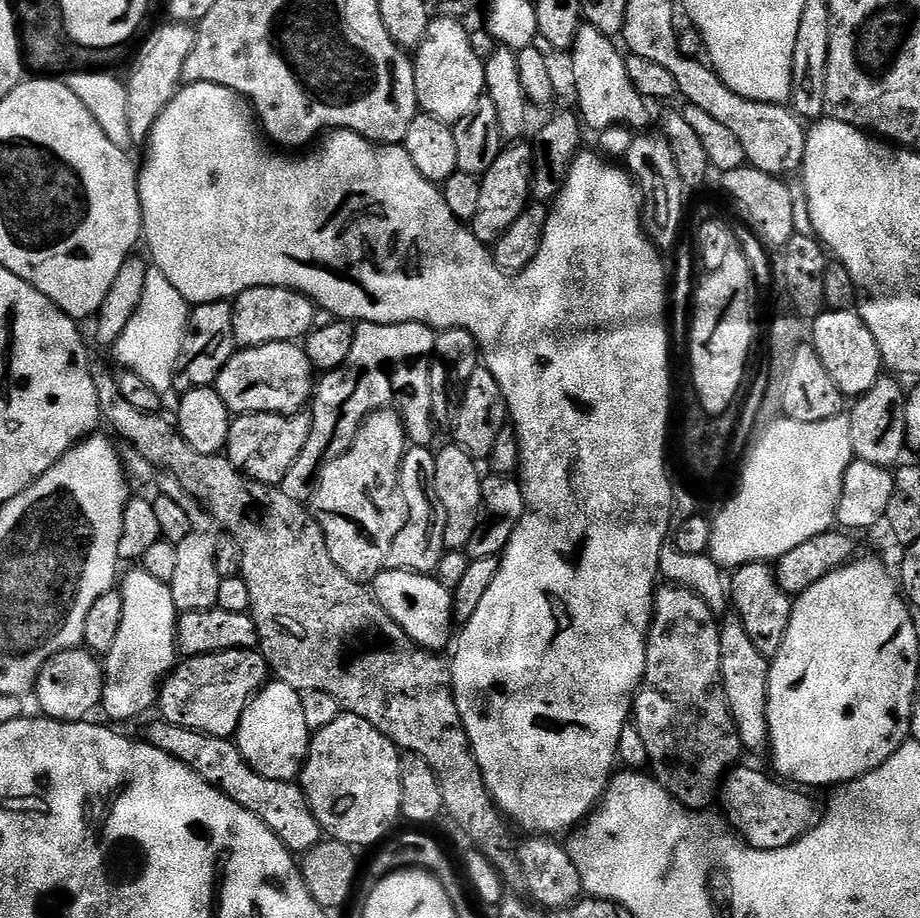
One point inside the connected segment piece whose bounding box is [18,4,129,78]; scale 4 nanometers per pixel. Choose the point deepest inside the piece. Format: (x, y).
(46, 47)

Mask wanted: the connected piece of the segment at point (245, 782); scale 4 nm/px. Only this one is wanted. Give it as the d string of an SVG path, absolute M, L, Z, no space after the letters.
M157 719L157 724L148 728L147 743L152 744L162 754L170 754L178 762L182 762L190 770L198 773L207 784L227 794L238 806L250 810L292 851L293 854L307 854L313 846L321 843L322 829L318 818L310 810L310 802L306 798L303 787L291 780L271 780L258 774L242 758L231 739L223 740L217 736L207 736L182 726L169 724L167 720Z

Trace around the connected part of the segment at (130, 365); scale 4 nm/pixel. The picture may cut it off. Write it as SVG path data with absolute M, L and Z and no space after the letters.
M152 266L149 269L144 276L142 300L138 304L137 312L116 340L114 351L127 371L139 376L150 373L160 376L164 381L171 381L188 329L190 305L182 298L182 294L178 294L178 290L174 290L174 282L170 282L170 278L166 278L160 268Z

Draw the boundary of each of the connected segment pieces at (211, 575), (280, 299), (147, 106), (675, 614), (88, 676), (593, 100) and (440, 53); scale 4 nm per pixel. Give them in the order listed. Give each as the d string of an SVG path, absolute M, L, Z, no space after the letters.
M185 495L182 500L186 518L190 518L190 532L176 545L178 567L171 582L172 597L177 613L215 608L218 602L218 586L221 576L216 565L216 541L218 525L214 517L193 496Z
M254 287L235 297L232 304L234 338L241 349L257 348L270 342L300 342L317 323L316 312L317 305L300 292L290 291L289 288Z
M167 22L140 48L140 53L131 61L132 73L126 76L128 101L126 114L130 121L130 134L133 145L143 145L151 137L158 118L166 106L176 97L190 50L194 50L197 29L191 24Z
M665 583L656 589L656 611L652 614L652 629L648 632L648 645L646 646L646 674L640 684L640 691L634 697L632 716L636 729L642 734L642 742L646 742L646 754L649 761L656 763L655 775L661 784L665 785L669 794L679 800L689 810L707 809L707 804L717 799L720 785L725 776L732 771L736 760L742 753L740 735L736 729L734 718L730 714L730 706L726 702L726 690L722 682L722 646L720 645L720 625L718 616L712 612L710 606L692 589L680 587L676 583Z
M72 649L58 653L44 664L36 680L34 697L47 719L77 723L87 719L95 707L101 705L104 695L103 665L85 649Z
M581 23L580 29L570 49L572 55L572 84L580 99L578 115L585 125L593 128L596 134L605 132L619 124L633 130L644 130L648 124L649 101L634 90L630 74L626 74L626 56L621 45L613 37L594 30L594 26Z
M443 14L429 19L426 26L426 38L414 49L414 82L416 83L416 103L419 111L426 116L438 118L444 124L454 126L462 118L466 118L478 106L481 96L485 95L484 60L471 45L469 29L464 29L455 16Z

